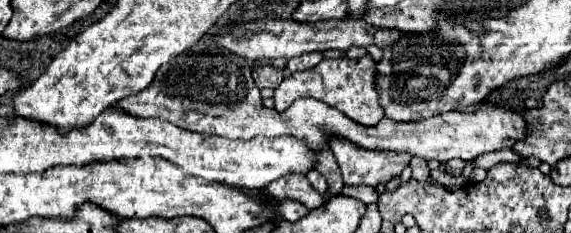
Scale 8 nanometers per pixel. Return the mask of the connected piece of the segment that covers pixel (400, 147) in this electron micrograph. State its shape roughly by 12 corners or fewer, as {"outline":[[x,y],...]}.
{"outline":[[192,47],[116,109],[252,139],[472,161],[526,137],[524,117],[472,113],[364,127],[316,99],[266,109],[252,63]]}

